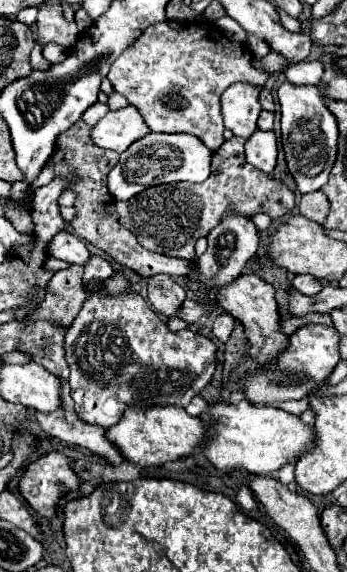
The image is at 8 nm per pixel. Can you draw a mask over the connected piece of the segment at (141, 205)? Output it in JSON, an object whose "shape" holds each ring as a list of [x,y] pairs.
{"shape":[[[233,136],[231,140],[225,140],[223,146],[213,152],[213,172],[211,176],[201,184],[191,182],[179,182],[179,184],[159,184],[151,186],[139,196],[133,196],[131,200],[117,202],[119,222],[135,234],[141,246],[147,250],[193,260],[195,258],[195,242],[201,236],[207,236],[223,218],[223,212],[227,208],[235,208],[243,214],[257,214],[265,212],[271,218],[279,218],[287,214],[295,206],[293,192],[277,182],[275,178],[263,176],[263,172],[255,170],[245,160],[245,140]]]}

